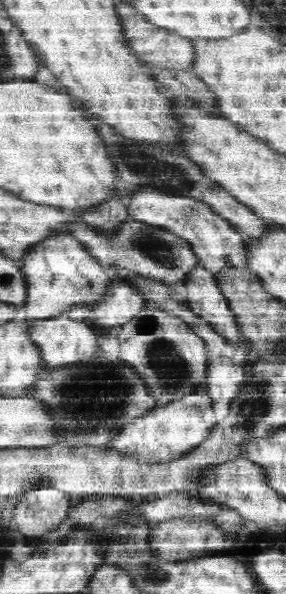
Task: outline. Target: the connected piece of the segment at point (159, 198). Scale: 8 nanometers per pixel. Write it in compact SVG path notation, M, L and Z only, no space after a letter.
M147 189L136 193L130 199L128 214L132 221L164 227L188 240L198 255L201 267L216 273L229 269L248 269L251 260L248 238L204 201Z

